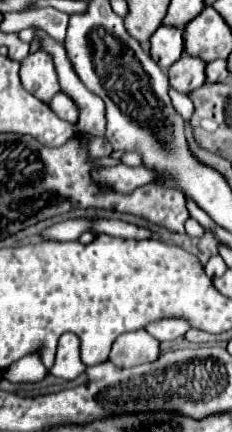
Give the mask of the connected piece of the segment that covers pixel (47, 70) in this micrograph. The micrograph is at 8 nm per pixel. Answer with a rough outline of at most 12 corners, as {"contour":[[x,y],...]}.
{"contour":[[43,49],[21,61],[23,87],[45,103],[59,91]]}

